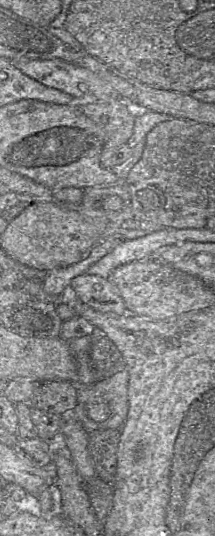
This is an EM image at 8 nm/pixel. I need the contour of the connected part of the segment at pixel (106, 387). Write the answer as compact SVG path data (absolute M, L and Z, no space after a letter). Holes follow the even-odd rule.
M125 368L110 378L78 387L78 404L70 416L78 420L87 431L105 430L118 424L125 424L126 410L128 406L129 411L129 404L128 381L126 382L126 393L124 391L124 371ZM93 401L105 401L110 406L112 413L109 419L97 423L88 418L85 404Z

